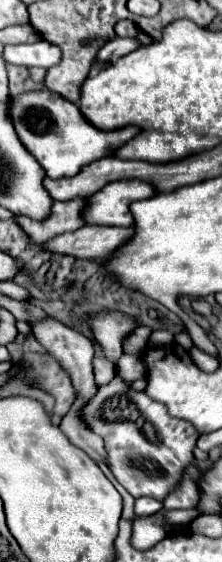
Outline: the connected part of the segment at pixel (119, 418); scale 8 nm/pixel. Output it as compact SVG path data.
M118 376L98 390L94 400L82 410L82 416L104 438L110 470L134 498L150 496L162 500L178 484L182 470L194 460L192 450L200 436L196 428L184 420L174 420L164 404L134 392Z

